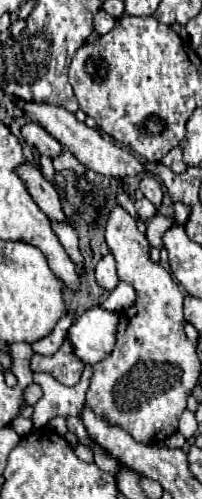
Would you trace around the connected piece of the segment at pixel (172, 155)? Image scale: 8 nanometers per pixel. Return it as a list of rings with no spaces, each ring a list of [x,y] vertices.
[[[174,147],[168,155],[164,155],[162,163],[164,163],[166,167],[170,167],[174,173],[184,173],[184,171],[186,171],[186,163],[182,161],[182,151],[180,151],[180,147]]]

